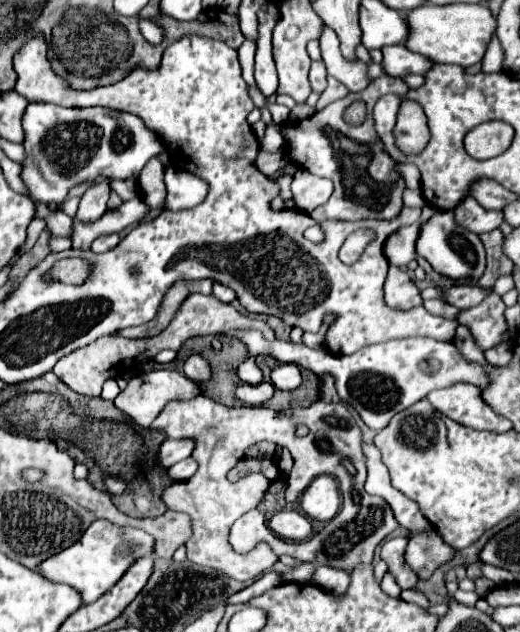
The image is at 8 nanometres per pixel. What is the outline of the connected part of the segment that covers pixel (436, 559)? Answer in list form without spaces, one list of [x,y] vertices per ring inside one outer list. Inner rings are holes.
[[[437,533],[411,535],[405,551],[405,561],[419,575],[421,581],[427,581],[441,563],[453,557],[453,553],[455,549],[451,549],[449,545],[443,545]]]

